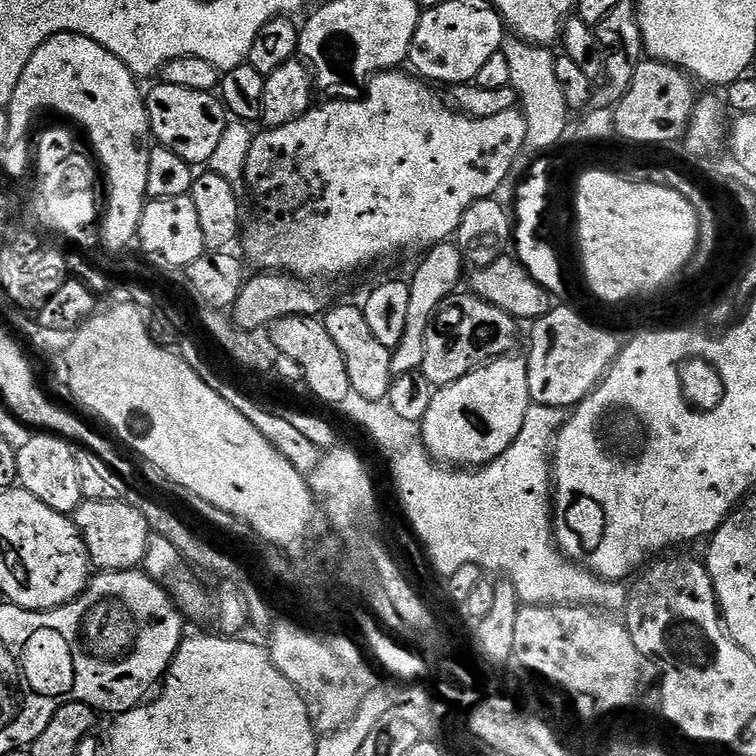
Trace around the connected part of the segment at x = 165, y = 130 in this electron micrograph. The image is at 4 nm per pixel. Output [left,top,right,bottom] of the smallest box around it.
[146,82,230,166]

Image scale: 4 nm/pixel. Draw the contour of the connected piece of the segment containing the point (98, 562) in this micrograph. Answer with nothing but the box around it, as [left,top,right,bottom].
[74,499,150,572]

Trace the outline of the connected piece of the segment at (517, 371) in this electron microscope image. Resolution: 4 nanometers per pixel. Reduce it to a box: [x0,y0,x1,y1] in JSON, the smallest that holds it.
[418,355,532,466]

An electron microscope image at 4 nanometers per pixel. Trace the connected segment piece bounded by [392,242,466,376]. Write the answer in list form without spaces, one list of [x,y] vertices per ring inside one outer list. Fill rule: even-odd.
[[[445,242],[435,244],[433,248],[423,253],[424,261],[416,268],[416,273],[410,279],[410,306],[406,317],[406,334],[402,334],[402,342],[394,349],[392,354],[392,374],[406,374],[424,367],[426,358],[426,334],[433,327],[432,315],[440,308],[440,303],[455,290],[460,284],[460,275],[466,269],[464,255],[456,247],[455,243]]]

